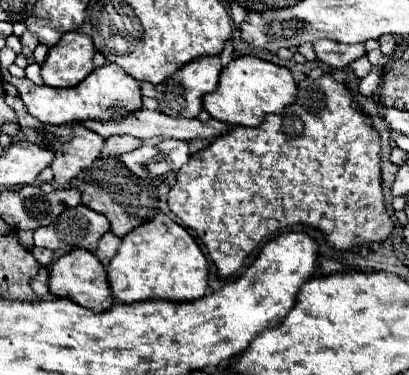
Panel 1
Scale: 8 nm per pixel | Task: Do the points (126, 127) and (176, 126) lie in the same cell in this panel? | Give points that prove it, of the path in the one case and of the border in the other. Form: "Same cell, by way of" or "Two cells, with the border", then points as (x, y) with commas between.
Same cell, by way of (151, 121)

